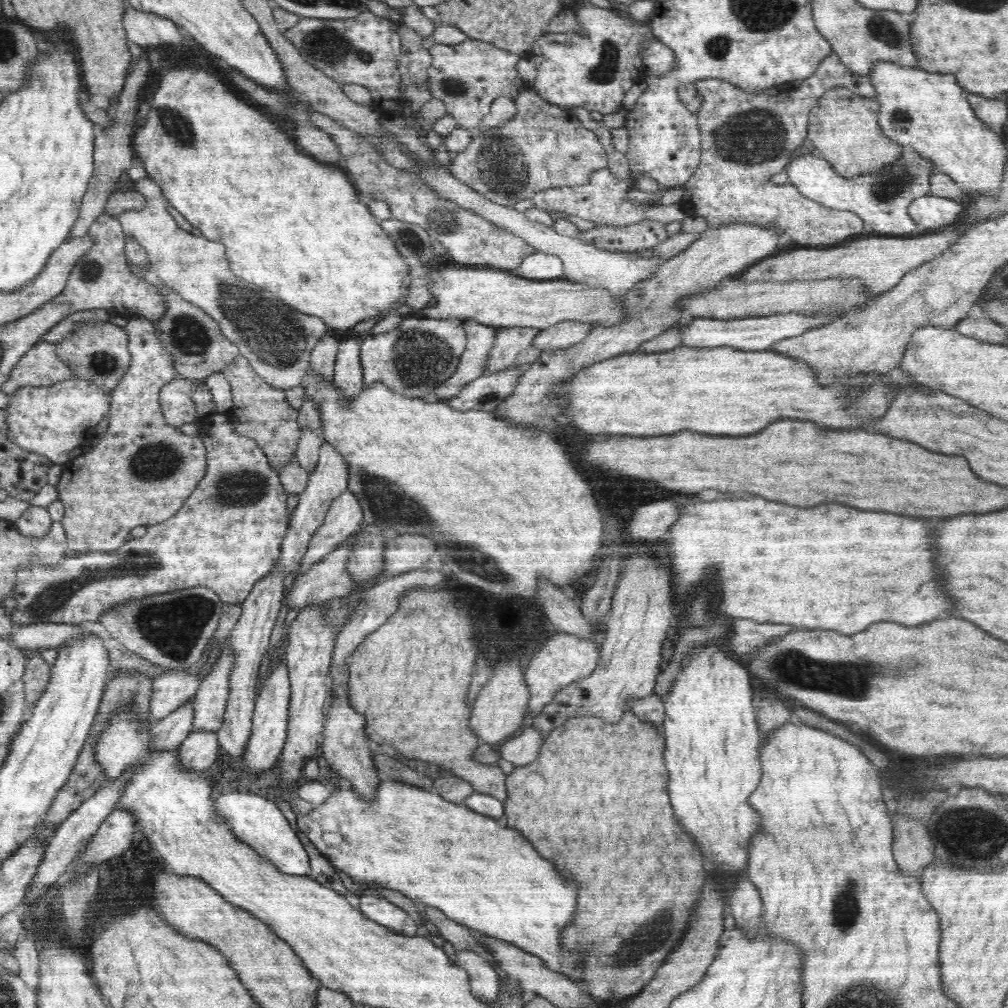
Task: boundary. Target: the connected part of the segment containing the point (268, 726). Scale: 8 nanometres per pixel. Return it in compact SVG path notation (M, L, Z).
M278 662L276 668L268 678L262 682L259 694L255 702L253 712L252 731L245 754L242 756L243 770L250 774L260 774L268 769L274 769L276 760L283 752L289 720L290 679L287 664Z

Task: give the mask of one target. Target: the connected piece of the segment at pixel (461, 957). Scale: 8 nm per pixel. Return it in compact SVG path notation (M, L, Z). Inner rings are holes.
M462 950L455 955L454 964L468 973L472 995L482 1001L496 1000L503 974L495 969L492 959L484 958L473 950Z

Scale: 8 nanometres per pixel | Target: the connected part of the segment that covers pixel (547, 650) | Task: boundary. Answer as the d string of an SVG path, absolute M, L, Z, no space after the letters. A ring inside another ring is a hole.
M568 633L554 634L544 644L542 650L534 654L530 666L525 666L525 679L530 695L527 704L527 711L534 713L542 708L545 704L555 698L555 694L566 687L567 684L575 683L580 678L586 678L592 674L592 671L599 665L600 659L600 642L595 639L582 639L576 635Z

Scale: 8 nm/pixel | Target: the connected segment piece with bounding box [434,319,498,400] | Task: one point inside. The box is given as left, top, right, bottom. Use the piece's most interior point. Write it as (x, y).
(480, 337)

